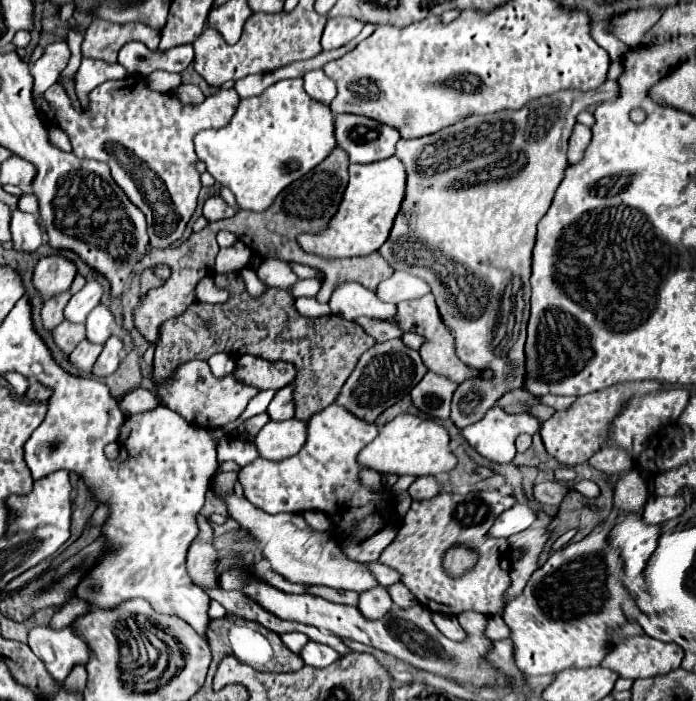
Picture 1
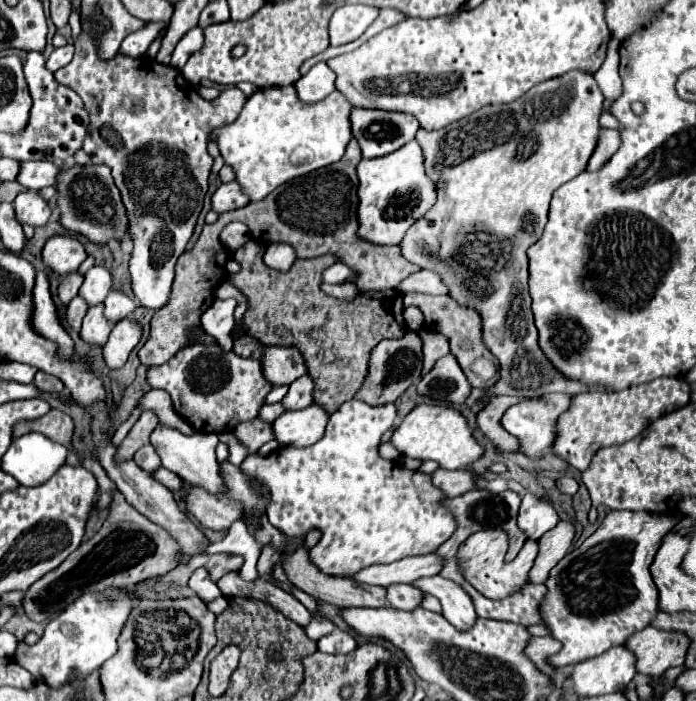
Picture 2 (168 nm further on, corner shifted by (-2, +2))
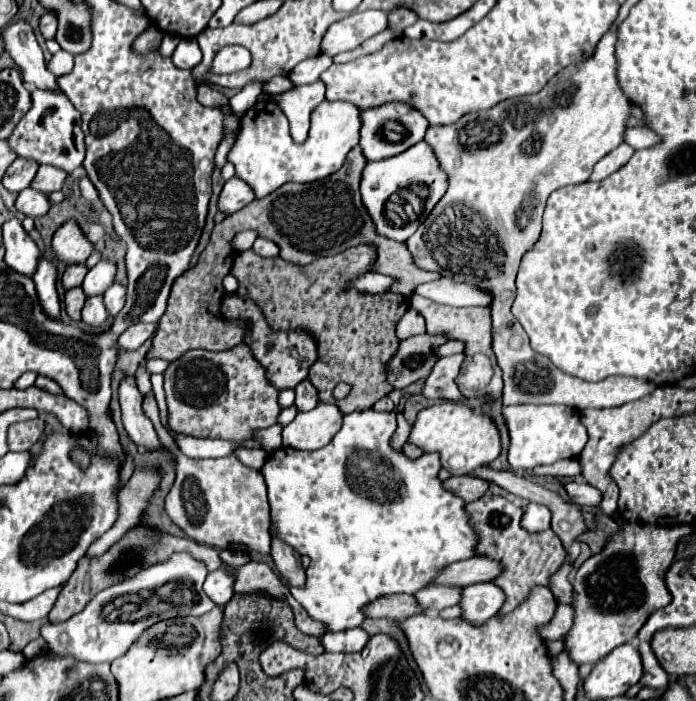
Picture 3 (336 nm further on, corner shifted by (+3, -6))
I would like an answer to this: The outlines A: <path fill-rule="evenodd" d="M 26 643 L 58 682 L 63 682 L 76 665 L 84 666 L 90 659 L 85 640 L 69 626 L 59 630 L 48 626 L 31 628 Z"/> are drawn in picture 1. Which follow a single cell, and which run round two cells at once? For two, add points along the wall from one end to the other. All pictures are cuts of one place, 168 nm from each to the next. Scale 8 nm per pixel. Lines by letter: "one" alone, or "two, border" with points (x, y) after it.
A: one

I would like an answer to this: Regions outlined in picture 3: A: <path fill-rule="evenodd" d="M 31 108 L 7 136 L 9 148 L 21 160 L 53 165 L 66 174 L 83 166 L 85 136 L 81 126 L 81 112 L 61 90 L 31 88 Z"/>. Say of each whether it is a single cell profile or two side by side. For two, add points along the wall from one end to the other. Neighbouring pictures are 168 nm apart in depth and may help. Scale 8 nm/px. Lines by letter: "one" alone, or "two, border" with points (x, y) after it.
A: one

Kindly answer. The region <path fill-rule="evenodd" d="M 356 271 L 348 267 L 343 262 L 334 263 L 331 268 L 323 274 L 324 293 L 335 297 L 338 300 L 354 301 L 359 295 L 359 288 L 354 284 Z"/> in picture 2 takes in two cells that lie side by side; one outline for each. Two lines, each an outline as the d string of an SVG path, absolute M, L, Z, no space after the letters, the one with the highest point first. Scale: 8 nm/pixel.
M343 262L334 263L331 268L323 274L324 283L342 284L345 282L354 282L356 271L348 267Z
M345 282L342 284L322 284L324 293L328 293L329 296L335 297L338 300L354 301L359 295L359 288L354 282Z

